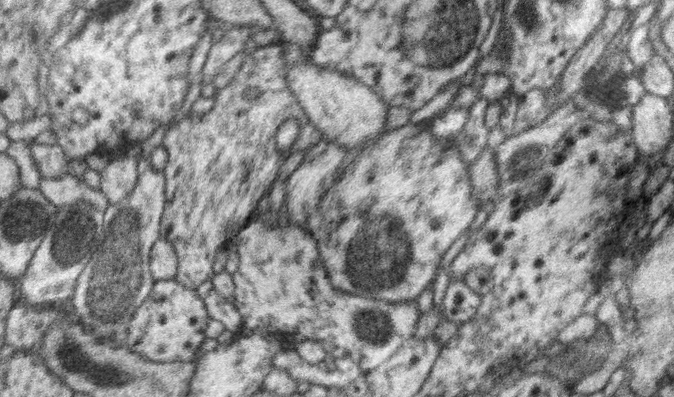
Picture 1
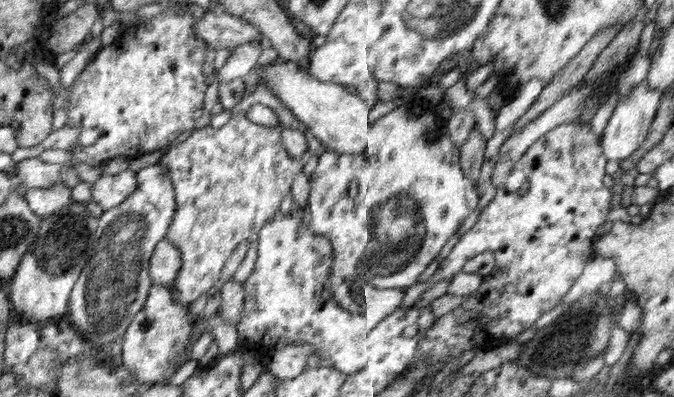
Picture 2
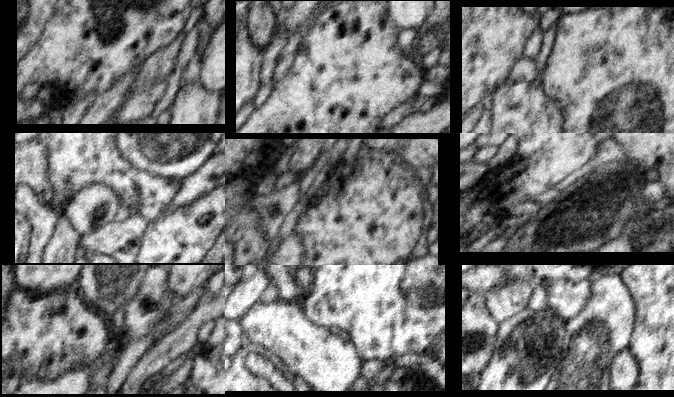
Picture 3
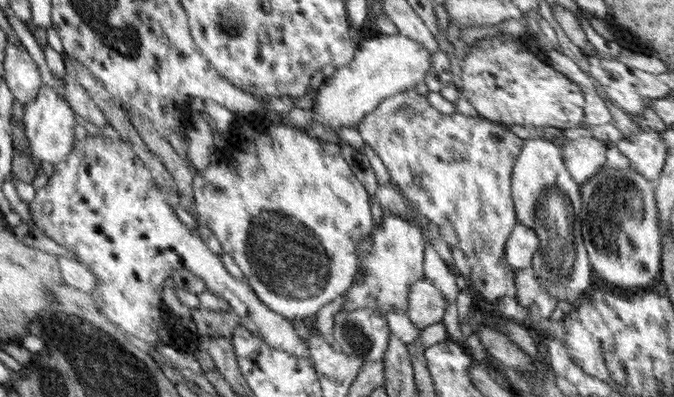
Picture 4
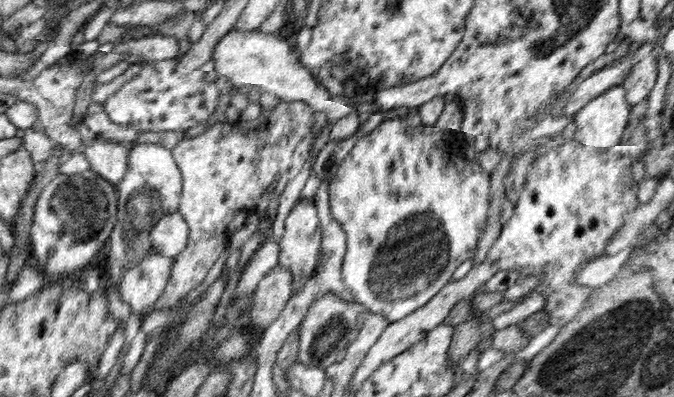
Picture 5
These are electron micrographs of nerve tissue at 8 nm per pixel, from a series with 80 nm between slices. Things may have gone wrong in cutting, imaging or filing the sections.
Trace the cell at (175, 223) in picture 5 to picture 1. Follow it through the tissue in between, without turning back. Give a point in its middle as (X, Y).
(164, 263)

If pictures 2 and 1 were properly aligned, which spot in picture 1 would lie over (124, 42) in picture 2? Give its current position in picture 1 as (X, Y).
(112, 16)

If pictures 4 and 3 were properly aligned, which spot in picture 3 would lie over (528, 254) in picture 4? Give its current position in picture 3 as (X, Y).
(610, 375)

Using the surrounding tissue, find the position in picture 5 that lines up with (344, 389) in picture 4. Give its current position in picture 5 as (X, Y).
(334, 396)

